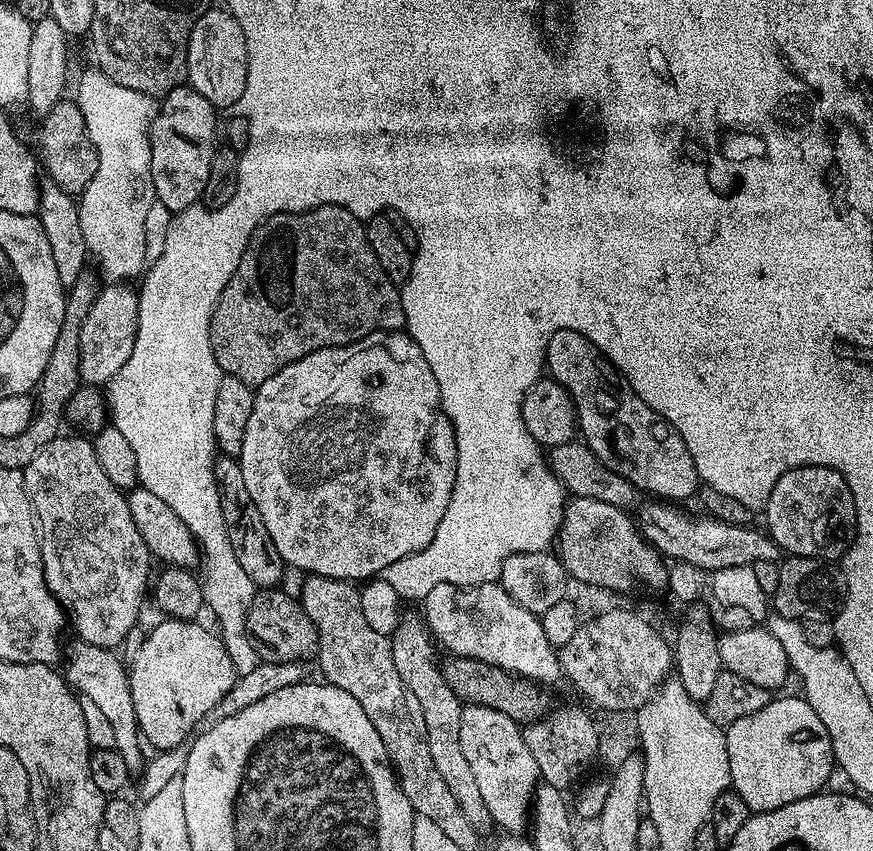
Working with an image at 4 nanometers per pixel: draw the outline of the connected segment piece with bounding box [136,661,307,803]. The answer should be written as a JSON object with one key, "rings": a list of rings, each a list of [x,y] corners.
{"rings":[[[261,661],[261,663],[250,670],[249,673],[237,677],[234,686],[230,688],[227,694],[225,694],[218,703],[212,706],[210,710],[206,710],[205,714],[202,714],[197,722],[194,722],[194,728],[191,730],[190,737],[184,739],[175,748],[163,749],[155,753],[154,755],[156,756],[153,759],[151,757],[145,763],[138,778],[140,782],[136,788],[136,794],[139,797],[137,799],[141,803],[150,800],[168,781],[183,773],[186,759],[189,758],[190,750],[192,749],[193,739],[201,737],[202,734],[206,734],[212,726],[216,726],[218,722],[222,722],[224,718],[232,717],[240,710],[252,706],[255,702],[260,702],[262,698],[269,697],[270,694],[275,691],[285,689],[286,686],[303,683],[307,679],[305,668],[307,667],[301,661],[294,663],[270,663],[268,661]]]}

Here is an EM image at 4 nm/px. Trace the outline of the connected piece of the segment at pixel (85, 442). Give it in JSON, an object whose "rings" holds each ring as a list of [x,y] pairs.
{"rings":[[[58,434],[53,440],[46,442],[46,446],[42,446],[42,450],[38,450],[38,454],[34,454],[34,458],[22,469],[24,485],[28,491],[34,519],[38,525],[40,553],[42,554],[42,566],[44,567],[44,581],[46,582],[46,586],[52,591],[52,597],[64,609],[70,628],[73,628],[80,635],[77,637],[83,643],[90,646],[98,646],[99,648],[116,650],[119,649],[119,644],[131,634],[132,627],[135,626],[136,619],[140,616],[140,603],[144,600],[144,591],[147,588],[149,591],[150,576],[148,580],[148,562],[150,563],[150,555],[146,543],[144,543],[141,534],[138,532],[138,528],[131,520],[127,495],[118,486],[114,486],[114,482],[110,482],[110,478],[106,478],[102,465],[98,463],[98,456],[94,454],[94,446],[91,439],[84,434],[76,434],[80,436],[64,435]]]}

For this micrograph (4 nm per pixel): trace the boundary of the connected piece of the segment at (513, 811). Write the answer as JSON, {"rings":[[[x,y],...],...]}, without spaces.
{"rings":[[[464,704],[458,738],[462,738],[462,754],[466,754],[466,762],[470,762],[470,770],[474,773],[478,791],[482,793],[482,802],[486,802],[486,810],[492,816],[492,824],[508,834],[523,833],[530,824],[530,801],[541,783],[541,778],[538,762],[534,762],[534,754],[530,746],[526,746],[521,725],[493,708]]]}

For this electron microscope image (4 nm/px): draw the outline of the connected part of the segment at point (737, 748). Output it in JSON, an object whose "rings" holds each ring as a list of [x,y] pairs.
{"rings":[[[784,696],[781,700],[780,697],[773,698],[766,706],[762,706],[762,710],[746,714],[746,718],[738,718],[738,722],[726,729],[726,750],[732,779],[730,788],[740,795],[742,802],[746,802],[749,813],[773,812],[790,802],[817,795],[834,773],[830,734],[826,734],[822,718],[814,714],[808,701],[796,696]]]}

